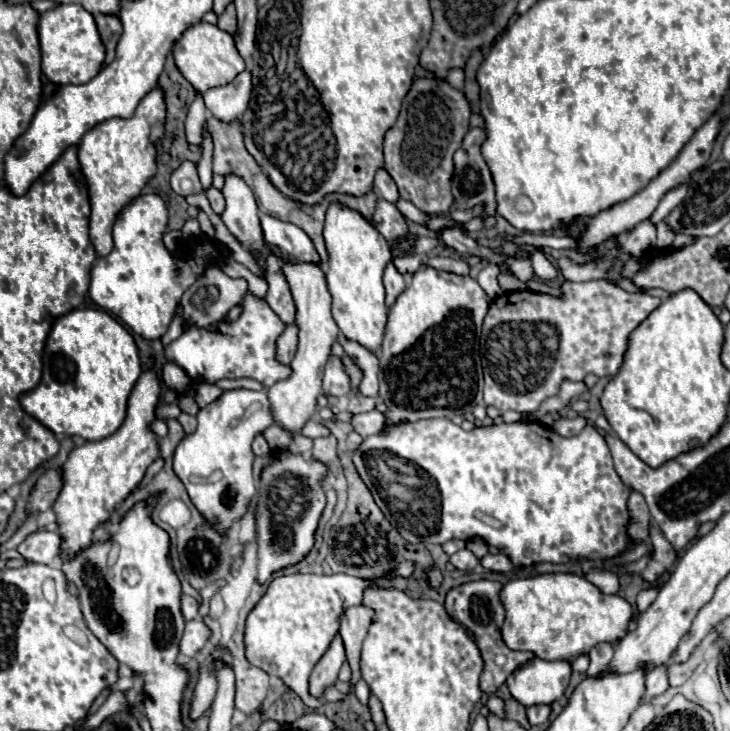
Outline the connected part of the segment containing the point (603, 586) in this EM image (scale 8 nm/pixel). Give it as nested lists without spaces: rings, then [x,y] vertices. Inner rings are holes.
[[[590,570],[586,574],[586,580],[596,584],[596,588],[600,588],[600,592],[604,594],[618,594],[620,590],[620,582],[618,576],[612,572],[602,572],[602,570]]]

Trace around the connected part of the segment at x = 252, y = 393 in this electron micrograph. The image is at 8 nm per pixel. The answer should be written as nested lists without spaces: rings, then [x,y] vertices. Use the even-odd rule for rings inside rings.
[[[228,390],[198,412],[196,432],[188,434],[176,448],[174,474],[186,486],[190,502],[218,534],[226,536],[232,524],[248,512],[256,494],[256,480],[252,474],[256,456],[252,452],[252,440],[272,424],[276,422],[264,390]],[[228,492],[232,504],[224,504],[224,496]]]

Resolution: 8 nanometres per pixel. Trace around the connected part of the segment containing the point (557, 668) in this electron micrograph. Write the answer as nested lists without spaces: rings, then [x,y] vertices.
[[[532,658],[508,676],[506,686],[512,698],[524,706],[554,704],[564,696],[570,676],[572,670],[568,662],[546,662]]]

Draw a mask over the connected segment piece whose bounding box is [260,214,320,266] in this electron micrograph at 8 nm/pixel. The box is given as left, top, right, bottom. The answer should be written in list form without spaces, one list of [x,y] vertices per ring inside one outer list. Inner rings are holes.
[[[260,214],[260,226],[262,226],[264,240],[282,248],[284,254],[292,256],[292,260],[306,260],[306,264],[320,266],[320,256],[312,240],[298,226],[290,222],[282,222],[268,214]]]

